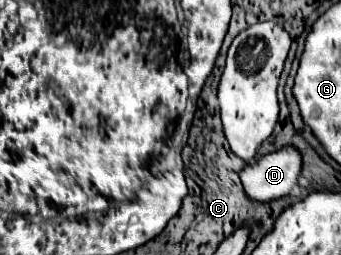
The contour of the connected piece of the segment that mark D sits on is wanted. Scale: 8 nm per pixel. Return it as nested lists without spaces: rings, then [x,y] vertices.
[[[283,147],[263,155],[255,165],[247,165],[239,175],[251,199],[273,201],[291,193],[303,169],[303,157],[297,147]]]

